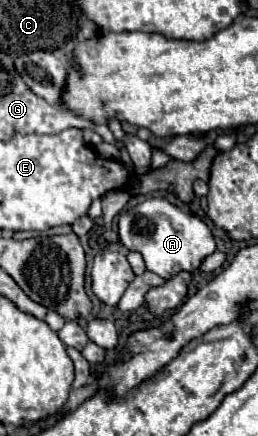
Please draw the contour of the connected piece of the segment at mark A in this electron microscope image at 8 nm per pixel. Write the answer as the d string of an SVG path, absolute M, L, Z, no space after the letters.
M149 197L139 205L119 215L119 237L129 251L143 255L149 271L167 279L179 271L195 273L205 257L215 251L215 239L211 229L195 215L181 211L163 197Z

